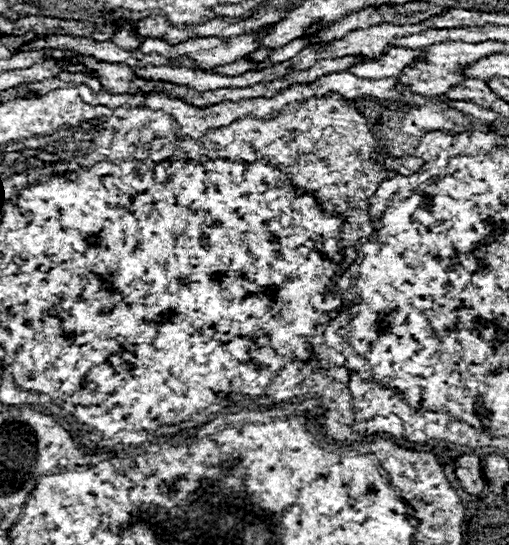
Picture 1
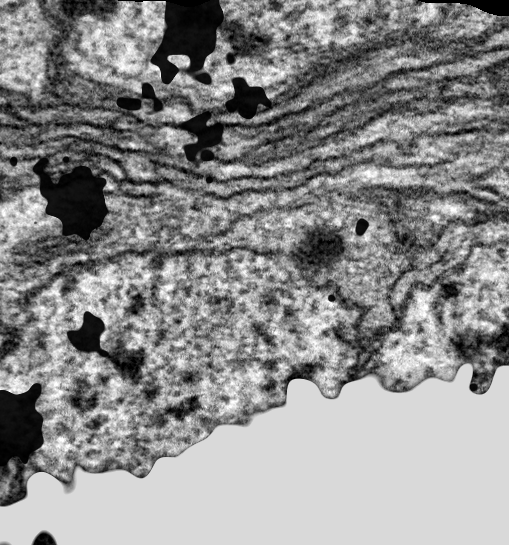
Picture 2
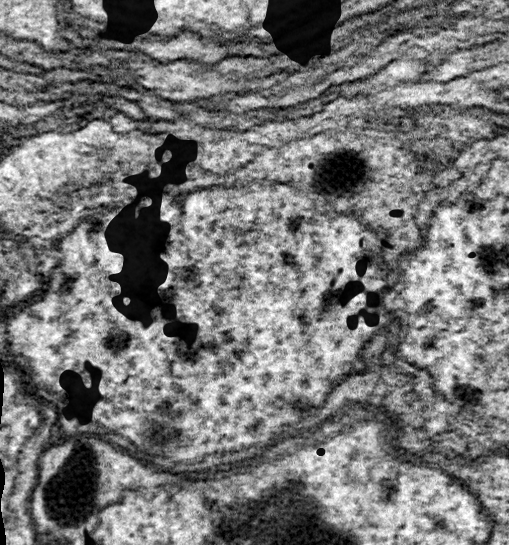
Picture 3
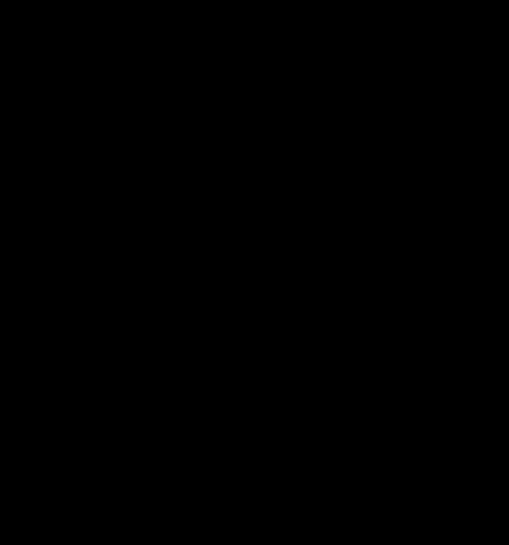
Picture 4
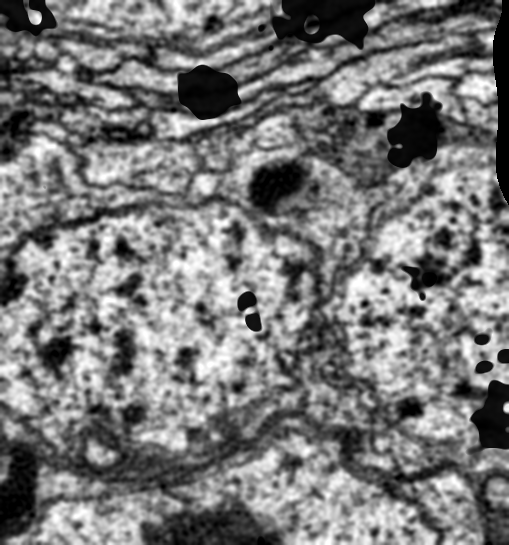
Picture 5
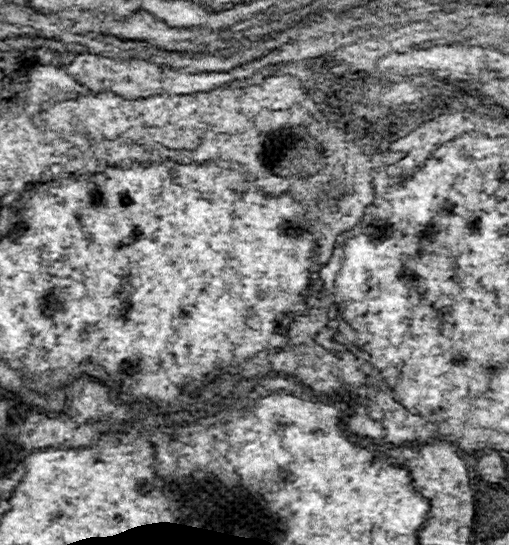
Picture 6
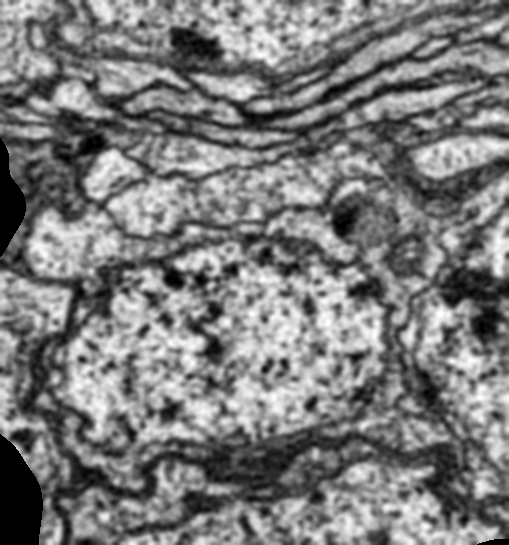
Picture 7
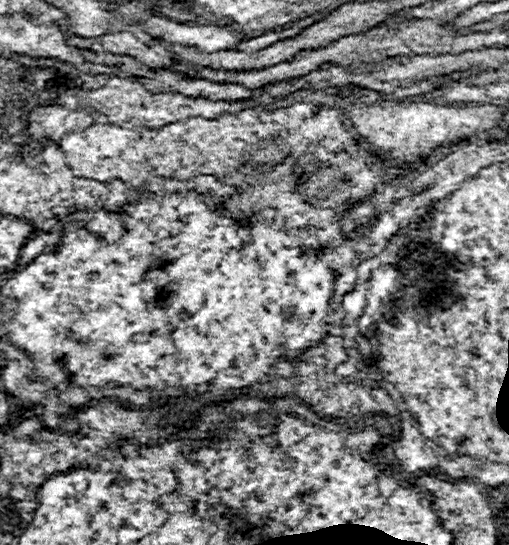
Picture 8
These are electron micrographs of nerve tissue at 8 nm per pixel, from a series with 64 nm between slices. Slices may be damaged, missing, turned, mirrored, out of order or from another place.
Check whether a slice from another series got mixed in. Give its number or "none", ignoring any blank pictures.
none

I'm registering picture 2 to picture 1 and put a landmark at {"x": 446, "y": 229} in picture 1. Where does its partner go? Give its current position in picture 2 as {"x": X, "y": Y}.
{"x": 468, "y": 318}

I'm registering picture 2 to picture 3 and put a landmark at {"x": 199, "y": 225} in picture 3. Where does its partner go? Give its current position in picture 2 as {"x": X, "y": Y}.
{"x": 174, "y": 290}

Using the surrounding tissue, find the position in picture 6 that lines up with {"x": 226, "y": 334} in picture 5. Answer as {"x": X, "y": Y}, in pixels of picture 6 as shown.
{"x": 225, "y": 292}

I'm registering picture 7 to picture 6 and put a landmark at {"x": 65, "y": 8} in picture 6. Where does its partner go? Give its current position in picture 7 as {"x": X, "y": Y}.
{"x": 126, "y": 90}

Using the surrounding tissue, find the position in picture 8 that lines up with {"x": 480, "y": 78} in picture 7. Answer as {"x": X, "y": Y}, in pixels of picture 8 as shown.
{"x": 449, "y": 51}

